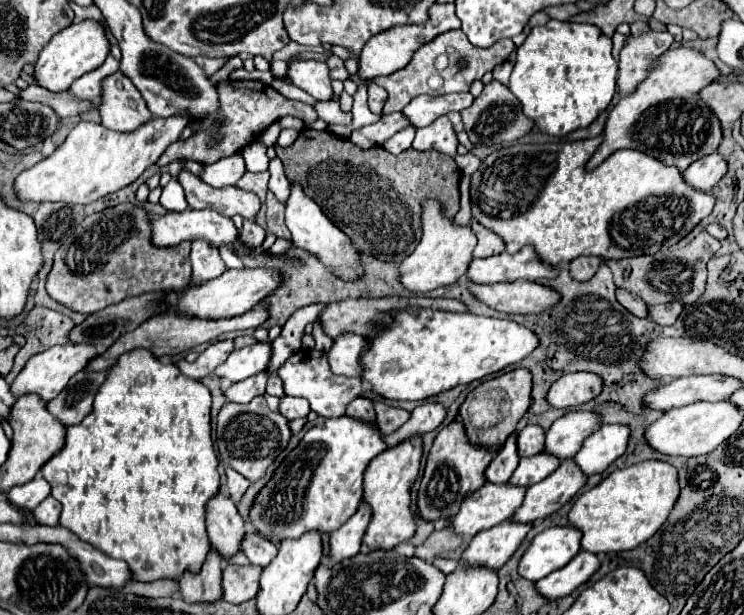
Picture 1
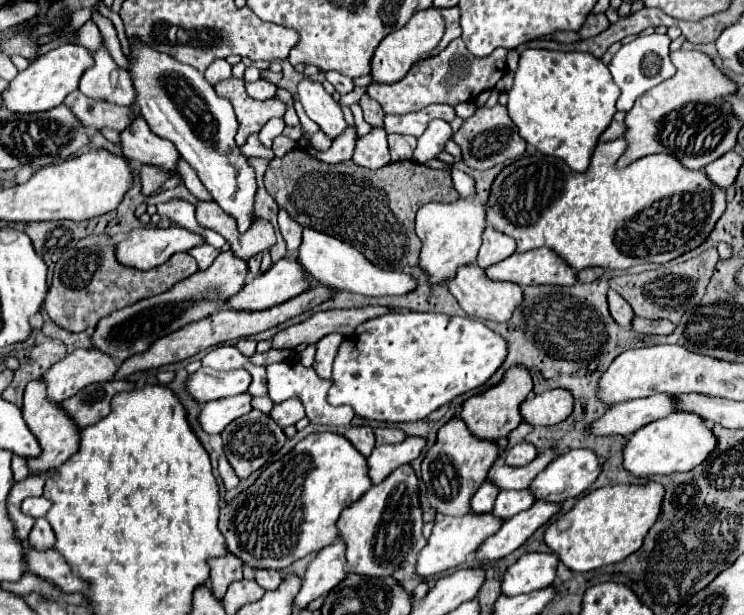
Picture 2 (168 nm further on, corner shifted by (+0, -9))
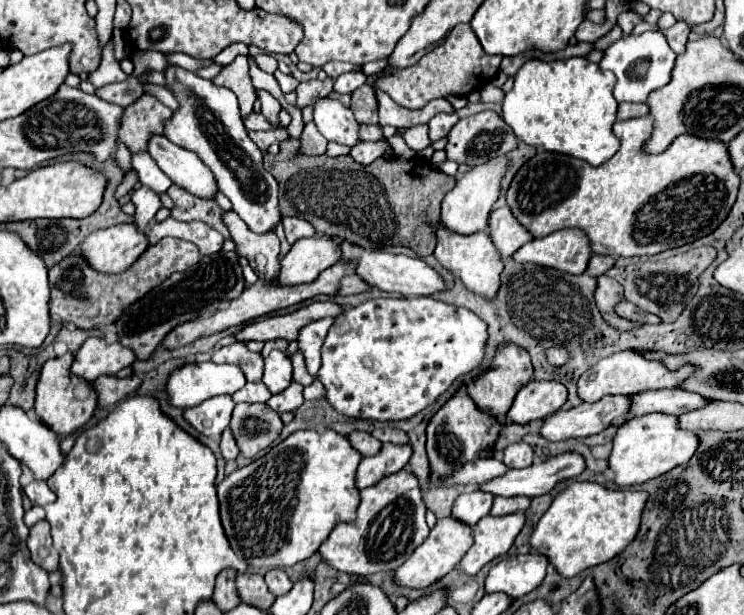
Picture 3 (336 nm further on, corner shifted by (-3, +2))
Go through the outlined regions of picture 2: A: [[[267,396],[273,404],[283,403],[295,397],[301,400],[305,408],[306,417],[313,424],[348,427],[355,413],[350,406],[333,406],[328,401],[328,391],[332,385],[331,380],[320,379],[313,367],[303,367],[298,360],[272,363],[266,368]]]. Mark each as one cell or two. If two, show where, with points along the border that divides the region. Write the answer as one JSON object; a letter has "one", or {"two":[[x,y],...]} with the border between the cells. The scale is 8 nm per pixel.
{"A":"one"}

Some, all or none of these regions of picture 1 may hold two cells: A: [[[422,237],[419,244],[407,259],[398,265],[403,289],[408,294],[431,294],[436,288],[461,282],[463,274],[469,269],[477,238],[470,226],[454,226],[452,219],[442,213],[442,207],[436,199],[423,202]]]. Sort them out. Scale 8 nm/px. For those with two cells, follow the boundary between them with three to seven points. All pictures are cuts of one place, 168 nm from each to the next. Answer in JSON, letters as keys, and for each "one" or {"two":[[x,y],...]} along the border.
{"A":"one"}

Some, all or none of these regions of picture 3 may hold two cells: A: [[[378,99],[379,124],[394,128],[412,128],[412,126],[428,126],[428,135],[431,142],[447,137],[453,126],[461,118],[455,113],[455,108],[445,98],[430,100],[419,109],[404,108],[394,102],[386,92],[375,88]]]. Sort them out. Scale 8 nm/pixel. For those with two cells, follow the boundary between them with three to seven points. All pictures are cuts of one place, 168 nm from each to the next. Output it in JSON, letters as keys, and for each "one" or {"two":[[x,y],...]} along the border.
{"A":{"two":[[454,113],[440,111],[427,123]]}}

